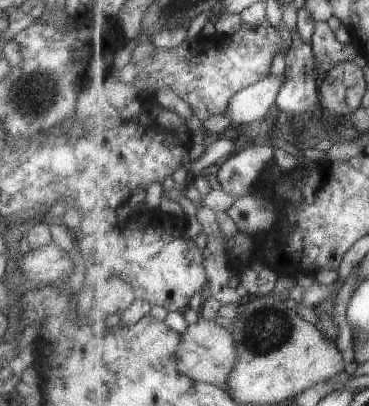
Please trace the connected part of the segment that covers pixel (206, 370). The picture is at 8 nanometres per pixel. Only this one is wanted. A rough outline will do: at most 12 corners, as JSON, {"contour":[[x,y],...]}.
{"contour":[[201,317],[177,361],[194,381],[225,387],[238,363],[232,330]]}

